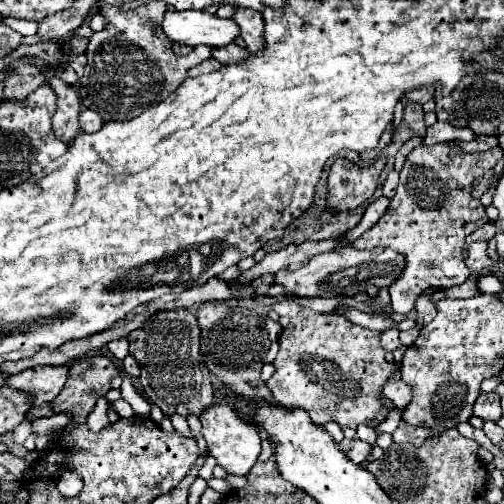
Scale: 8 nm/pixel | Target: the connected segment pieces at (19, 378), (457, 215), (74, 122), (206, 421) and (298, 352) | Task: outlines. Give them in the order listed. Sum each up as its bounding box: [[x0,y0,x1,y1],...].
[[7,364,69,406],[351,142,503,314],[53,78,81,144],[199,402,261,476],[267,300,395,428]]

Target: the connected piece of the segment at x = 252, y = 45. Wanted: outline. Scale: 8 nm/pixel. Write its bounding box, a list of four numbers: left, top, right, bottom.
[231,10,265,52]

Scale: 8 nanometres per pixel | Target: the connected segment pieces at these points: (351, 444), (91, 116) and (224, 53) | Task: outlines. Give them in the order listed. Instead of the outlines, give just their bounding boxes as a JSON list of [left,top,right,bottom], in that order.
[[341,438,371,464],[81,110,103,132],[215,44,249,64]]

